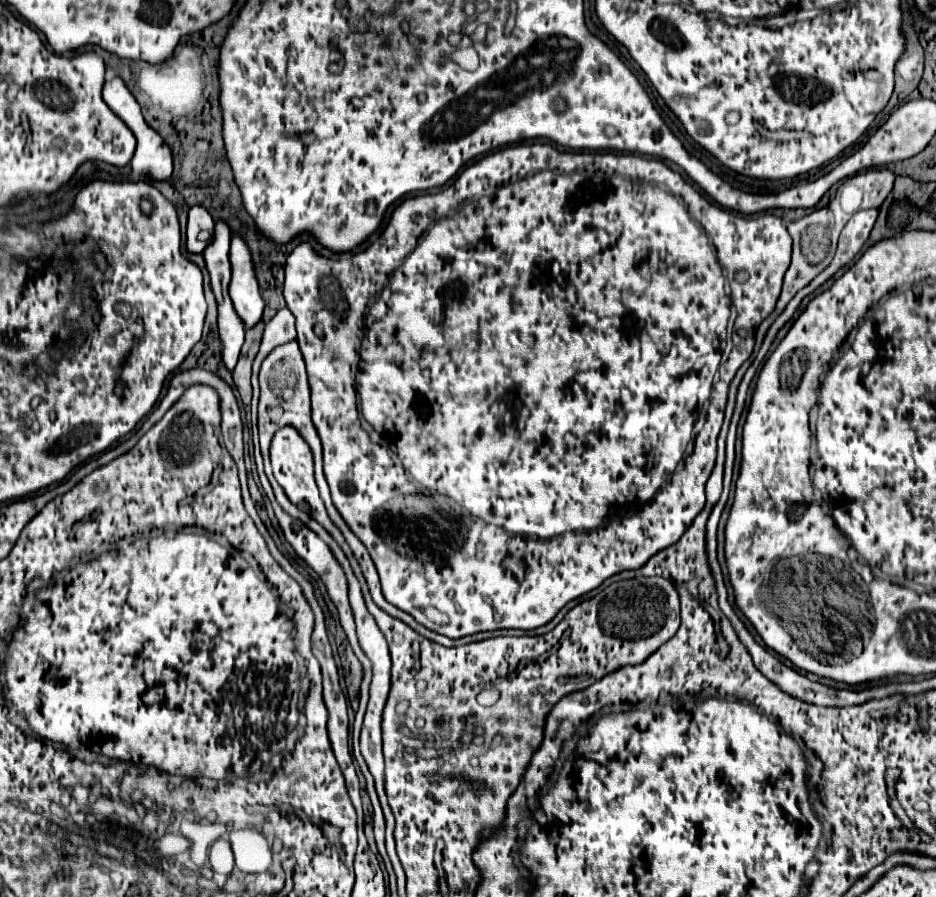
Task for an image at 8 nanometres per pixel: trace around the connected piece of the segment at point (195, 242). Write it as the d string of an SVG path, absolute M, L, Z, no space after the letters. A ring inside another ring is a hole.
M195 205L189 209L187 223L187 249L191 253L203 253L203 249L213 239L213 217L203 205Z

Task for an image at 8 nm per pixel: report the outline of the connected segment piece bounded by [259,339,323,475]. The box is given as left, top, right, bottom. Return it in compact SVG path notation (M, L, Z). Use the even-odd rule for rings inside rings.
M287 341L285 345L277 345L273 353L269 353L261 365L259 371L259 385L261 385L261 397L259 397L259 441L261 441L261 455L265 459L265 471L269 475L269 443L273 439L273 433L281 425L293 425L309 443L313 457L319 465L321 461L321 439L317 435L317 429L311 421L311 401L309 401L309 381L305 371L305 361L301 355L301 349L297 341Z

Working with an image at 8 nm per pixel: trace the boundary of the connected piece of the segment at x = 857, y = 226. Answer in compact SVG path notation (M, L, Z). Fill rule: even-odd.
M865 209L857 211L849 223L845 225L845 229L841 231L841 237L839 237L839 245L837 245L837 253L831 261L831 265L813 279L811 285L807 285L805 289L801 289L793 301L801 301L805 295L813 293L819 285L823 285L829 277L833 277L841 267L845 267L849 261L855 259L855 255L861 251L861 247L865 245L871 229L873 229L873 223L877 219L879 214L878 209Z

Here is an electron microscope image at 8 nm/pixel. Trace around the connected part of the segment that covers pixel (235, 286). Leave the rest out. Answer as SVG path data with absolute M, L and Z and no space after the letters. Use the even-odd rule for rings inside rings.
M231 237L231 269L233 279L229 285L229 295L237 315L247 327L253 327L263 315L263 297L259 291L257 275L253 269L253 259L249 257L249 247L241 237Z

